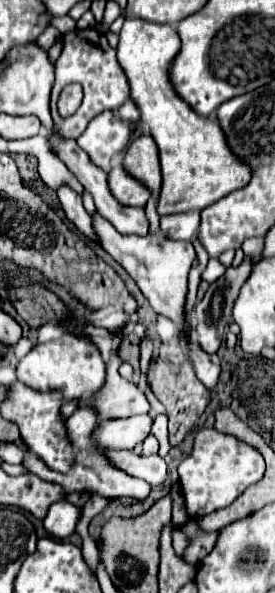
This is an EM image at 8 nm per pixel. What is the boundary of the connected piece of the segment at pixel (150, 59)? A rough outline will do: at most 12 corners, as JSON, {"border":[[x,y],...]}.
{"border":[[124,20],[118,62],[160,150],[160,216],[246,186],[218,120],[174,94],[172,26]]}

